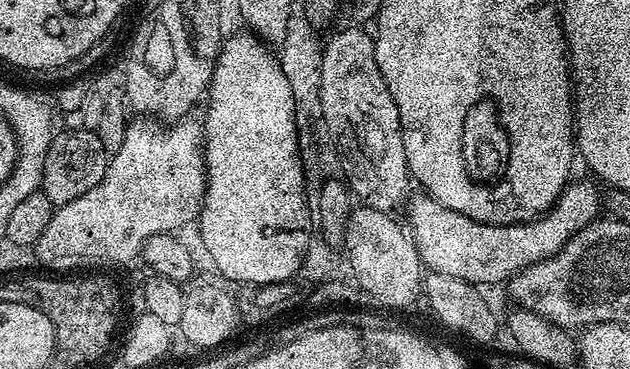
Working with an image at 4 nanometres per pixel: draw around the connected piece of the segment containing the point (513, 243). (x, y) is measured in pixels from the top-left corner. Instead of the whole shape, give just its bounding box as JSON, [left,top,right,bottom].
[407,179,603,286]

